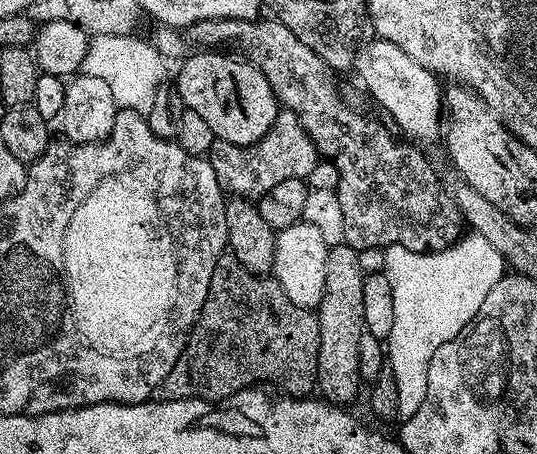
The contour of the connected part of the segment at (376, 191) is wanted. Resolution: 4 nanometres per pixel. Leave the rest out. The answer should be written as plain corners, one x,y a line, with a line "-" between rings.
204,19
200,23
192,23
188,27
191,38
195,37
202,47
218,47
221,41
238,41
238,45
249,55
251,65
257,65
268,79
272,91
278,96
279,106
298,114
304,131
312,139
323,158
331,157
338,168
338,185
336,192
340,199
340,211
344,214
344,242
359,251
365,249
381,250
387,245
408,247
408,251
417,253
435,253
437,249
447,249
463,236
465,220
459,211
457,202
449,192
442,190
430,161
417,149
417,144
405,145
397,141
388,130
374,121
369,121
362,113
353,113
342,102
338,89
334,86
335,74
330,66
312,51
312,47
304,47
300,39
287,35
281,21
269,19
245,21
244,19

